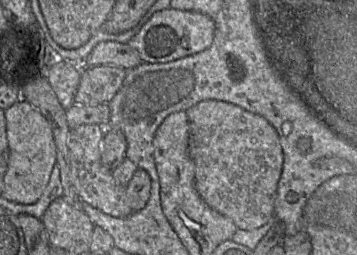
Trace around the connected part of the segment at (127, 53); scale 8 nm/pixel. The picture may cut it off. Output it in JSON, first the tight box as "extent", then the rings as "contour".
{"extent":[84,42,143,70],"contour":[[[100,42],[87,56],[84,67],[111,66],[129,70],[143,61],[138,52],[128,44],[118,42]]]}

